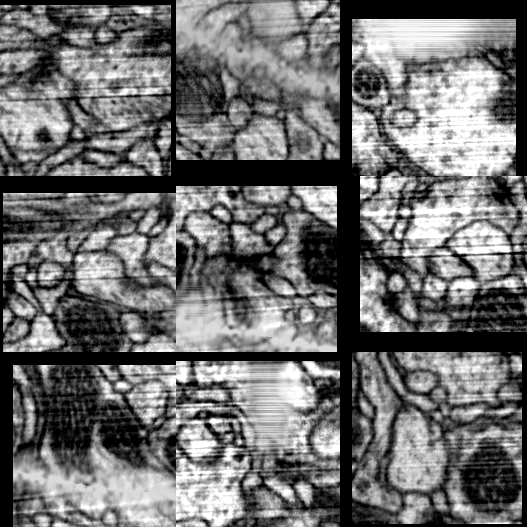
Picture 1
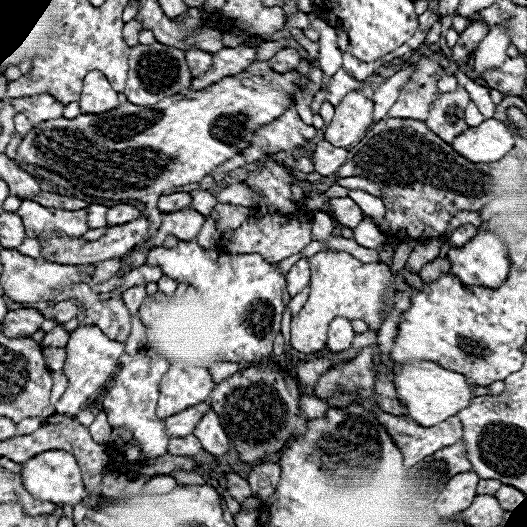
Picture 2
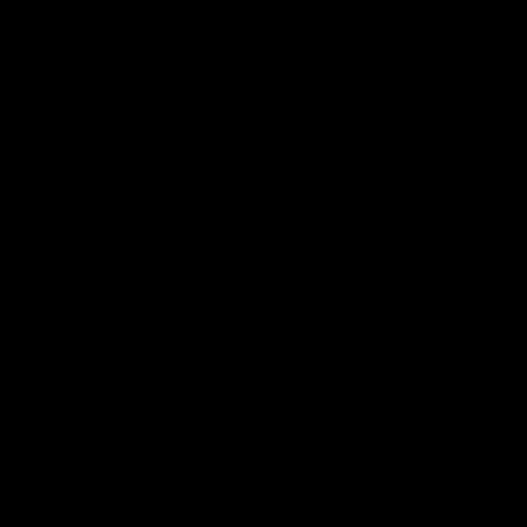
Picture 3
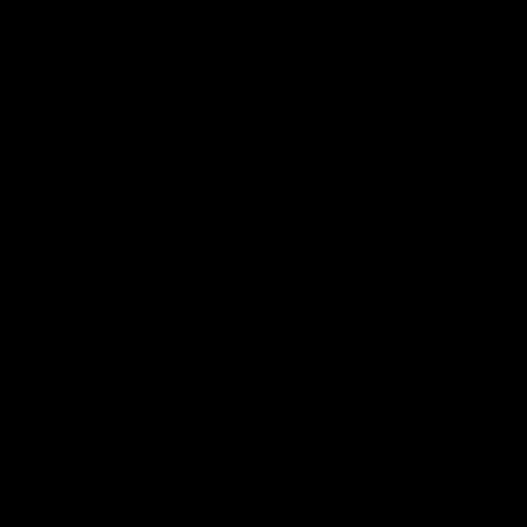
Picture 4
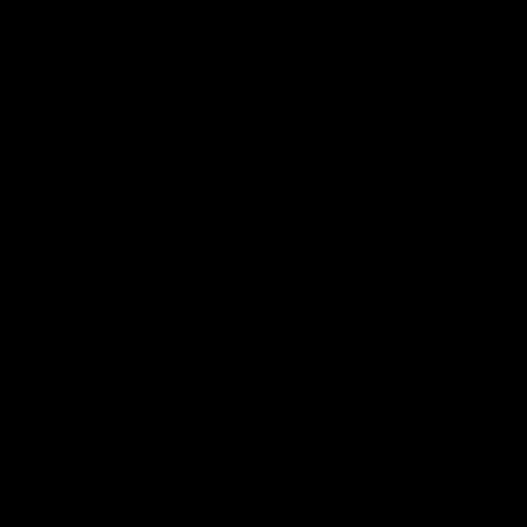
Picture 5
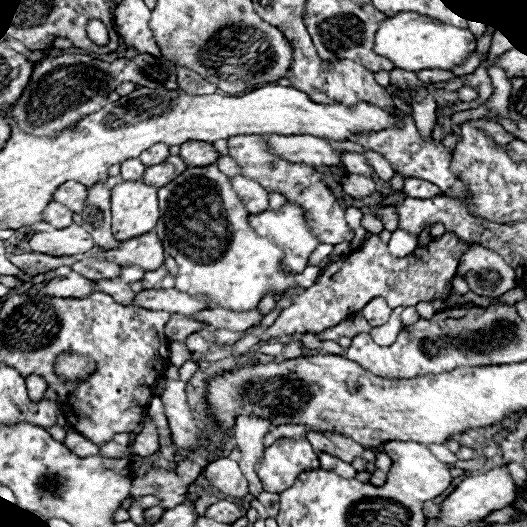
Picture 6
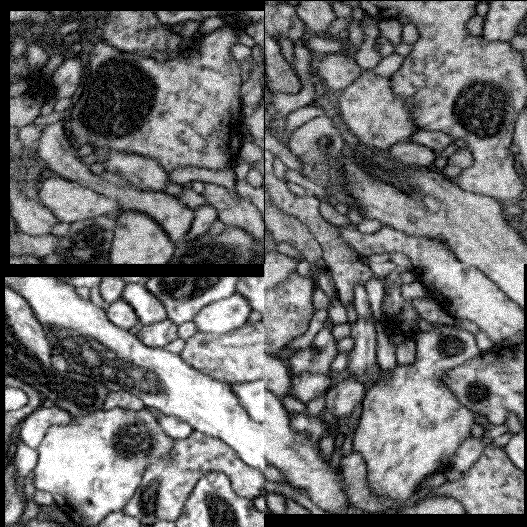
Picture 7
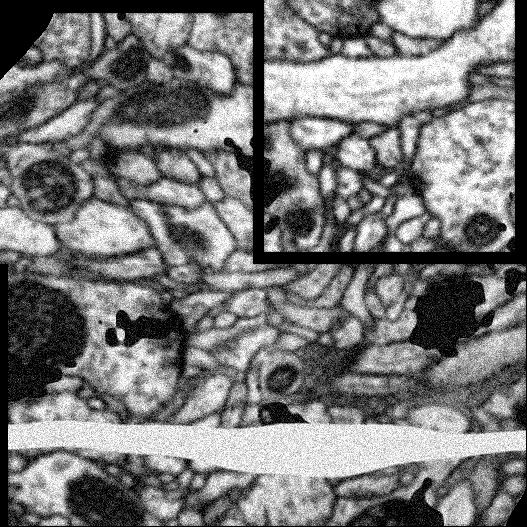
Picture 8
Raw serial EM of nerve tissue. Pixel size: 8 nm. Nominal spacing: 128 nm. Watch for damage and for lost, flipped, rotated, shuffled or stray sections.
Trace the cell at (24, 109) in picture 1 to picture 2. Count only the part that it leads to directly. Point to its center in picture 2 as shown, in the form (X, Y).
(244, 311)

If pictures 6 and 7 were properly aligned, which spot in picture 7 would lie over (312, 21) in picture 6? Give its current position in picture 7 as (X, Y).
(188, 498)

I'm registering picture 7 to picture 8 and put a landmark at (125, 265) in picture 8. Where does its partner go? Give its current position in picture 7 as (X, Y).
(160, 192)

